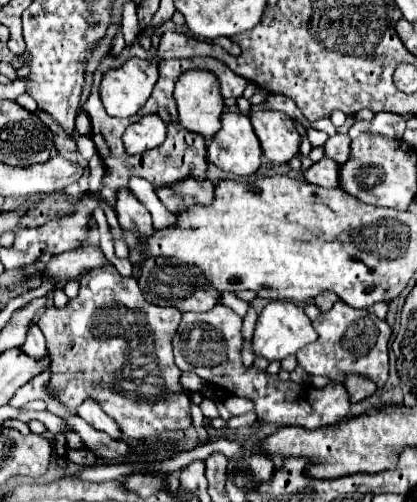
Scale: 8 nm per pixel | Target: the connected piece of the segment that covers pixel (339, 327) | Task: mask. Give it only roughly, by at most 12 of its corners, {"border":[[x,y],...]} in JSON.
{"border":[[337,301],[297,351],[307,373],[385,385],[391,329]]}

